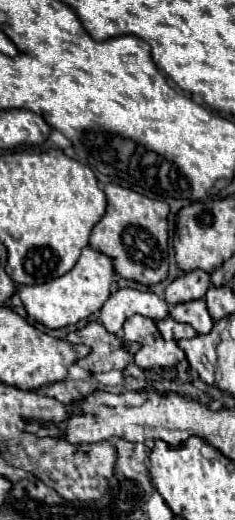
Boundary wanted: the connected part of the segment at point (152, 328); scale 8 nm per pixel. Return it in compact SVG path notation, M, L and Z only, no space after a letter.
M132 316L124 322L122 330L124 342L138 342L140 350L134 354L134 364L140 368L172 368L180 360L184 360L184 352L178 348L176 342L166 342L154 322L146 322L144 316Z

